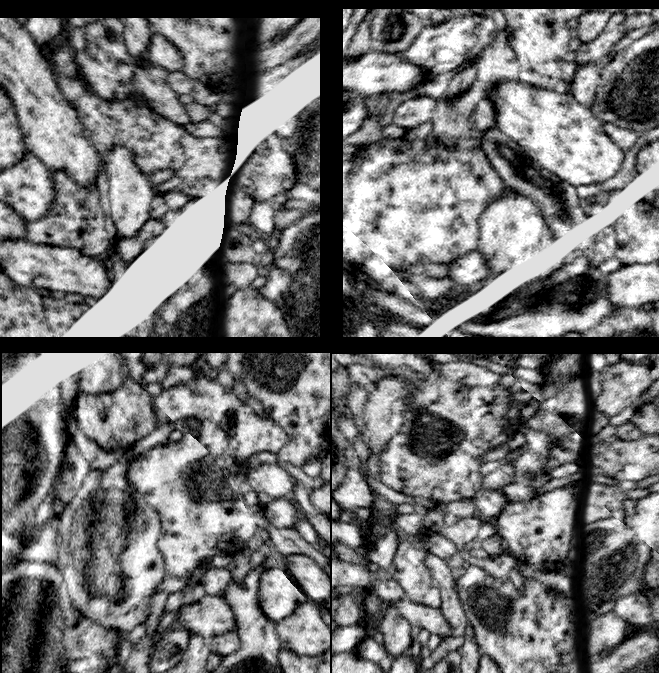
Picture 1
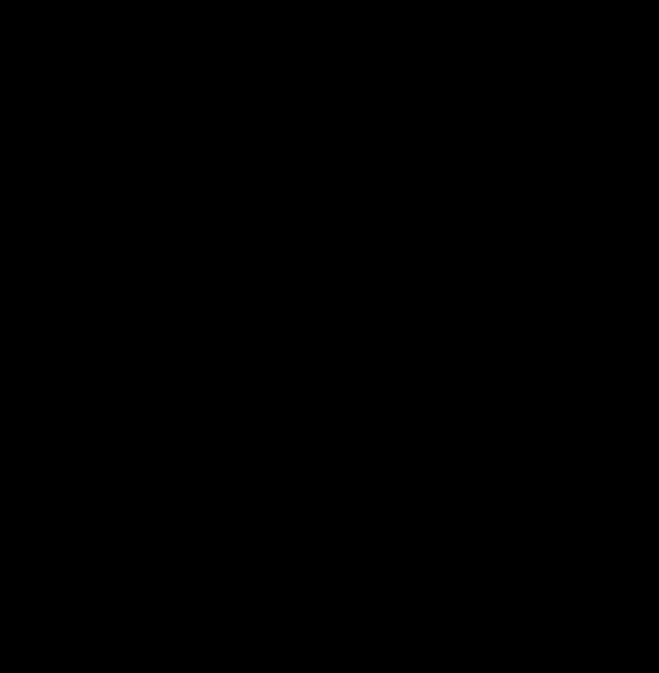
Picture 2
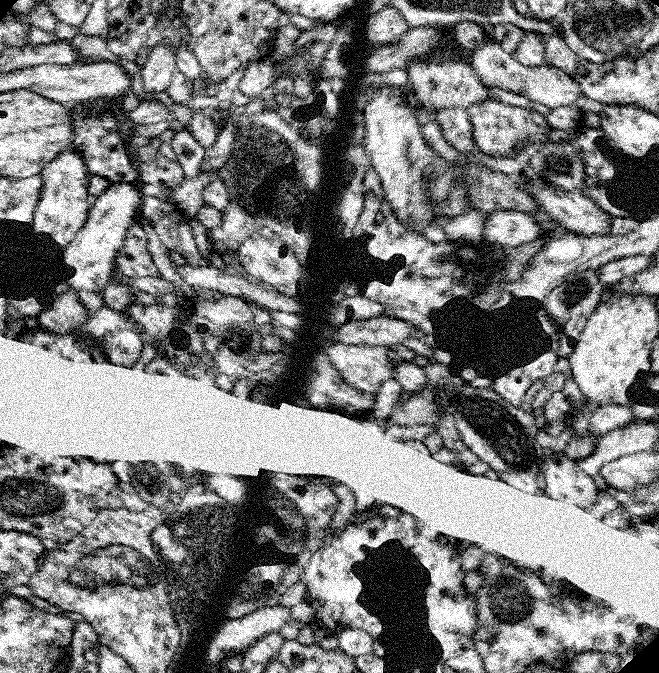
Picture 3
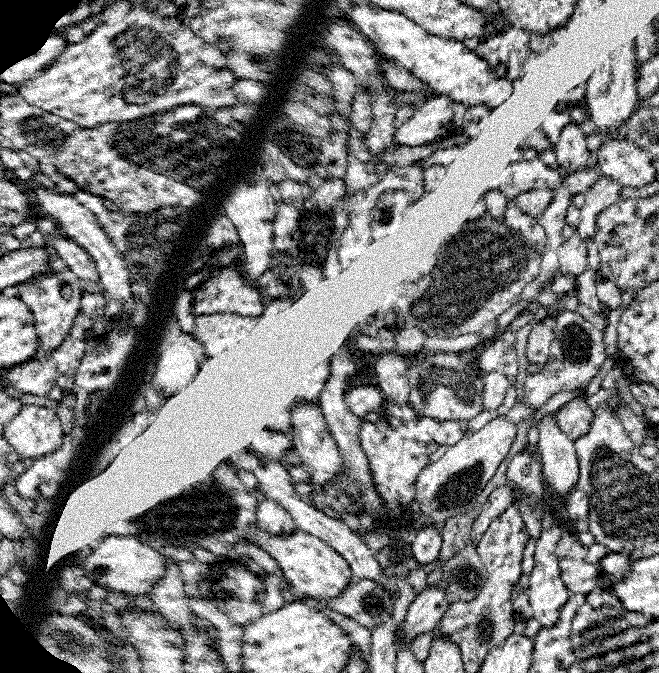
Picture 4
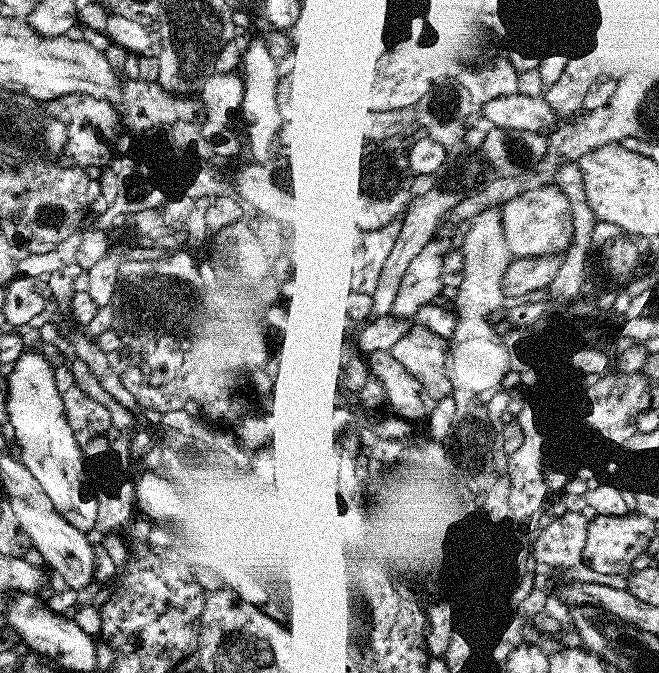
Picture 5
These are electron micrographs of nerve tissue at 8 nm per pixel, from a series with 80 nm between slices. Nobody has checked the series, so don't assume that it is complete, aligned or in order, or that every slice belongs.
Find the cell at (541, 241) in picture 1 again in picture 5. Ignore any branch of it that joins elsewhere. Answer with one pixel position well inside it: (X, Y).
(541, 221)

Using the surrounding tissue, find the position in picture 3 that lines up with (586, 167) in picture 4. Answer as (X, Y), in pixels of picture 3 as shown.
(171, 91)

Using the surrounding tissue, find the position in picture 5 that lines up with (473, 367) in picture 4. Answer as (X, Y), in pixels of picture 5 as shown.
(213, 248)

